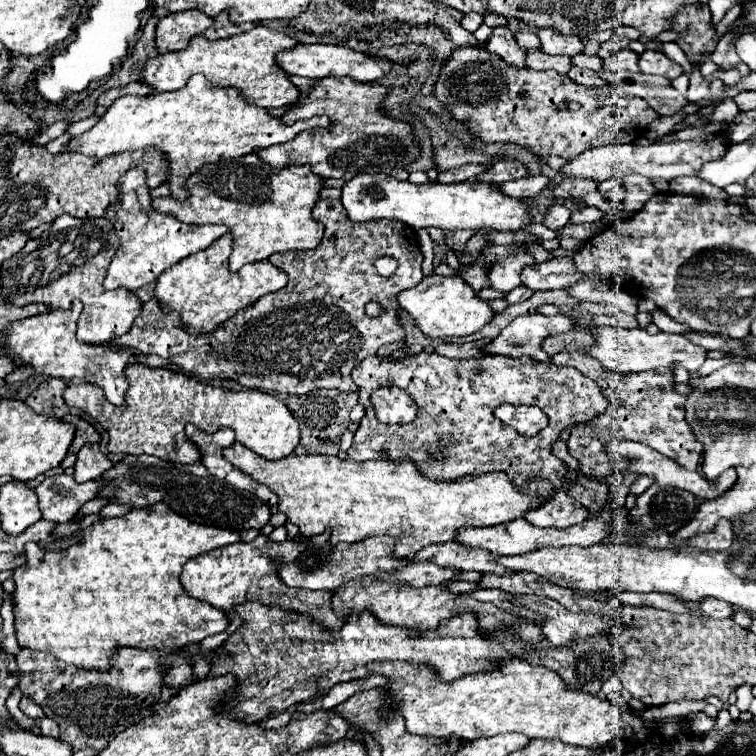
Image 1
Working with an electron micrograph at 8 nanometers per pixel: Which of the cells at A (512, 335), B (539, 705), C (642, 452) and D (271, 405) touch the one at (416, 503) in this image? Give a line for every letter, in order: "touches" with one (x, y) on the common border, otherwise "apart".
A: apart
B: apart
C: apart
D: touches (261, 455)

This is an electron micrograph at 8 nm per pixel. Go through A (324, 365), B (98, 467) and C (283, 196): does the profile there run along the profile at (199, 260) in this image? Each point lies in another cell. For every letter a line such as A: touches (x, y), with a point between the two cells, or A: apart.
A: touches (235, 314)
B: apart
C: touches (230, 255)

